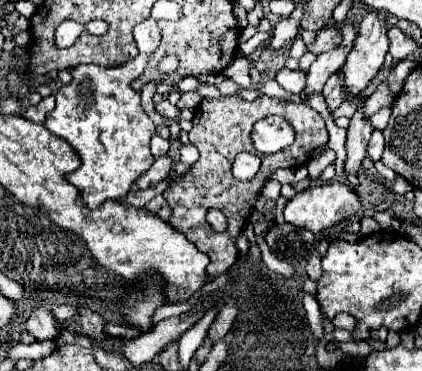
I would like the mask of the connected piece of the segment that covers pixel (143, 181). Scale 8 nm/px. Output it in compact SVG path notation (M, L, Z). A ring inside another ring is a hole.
M169 154L157 156L155 162L153 162L153 166L151 166L151 168L137 180L137 186L145 190L147 186L153 186L153 184L165 180L165 178L169 176L169 172L171 172L171 166L173 166L173 160L171 160Z

